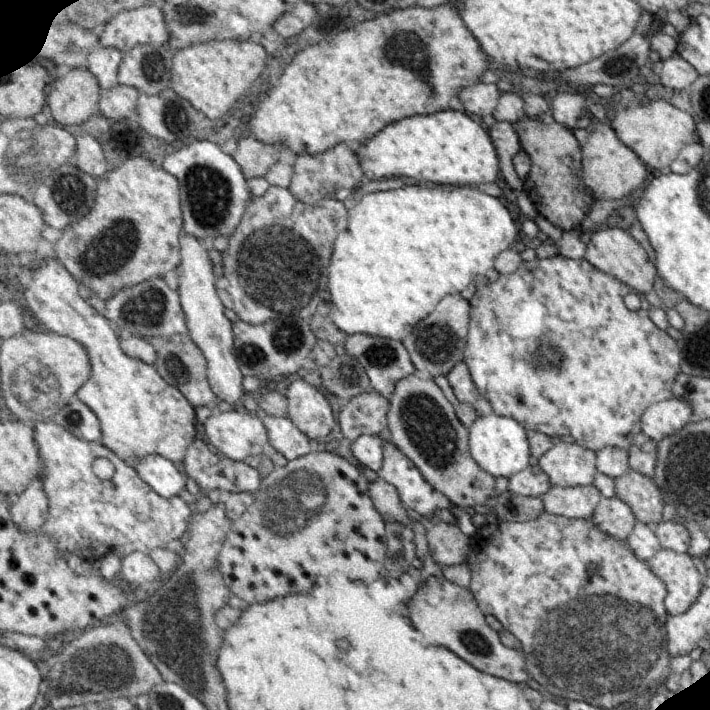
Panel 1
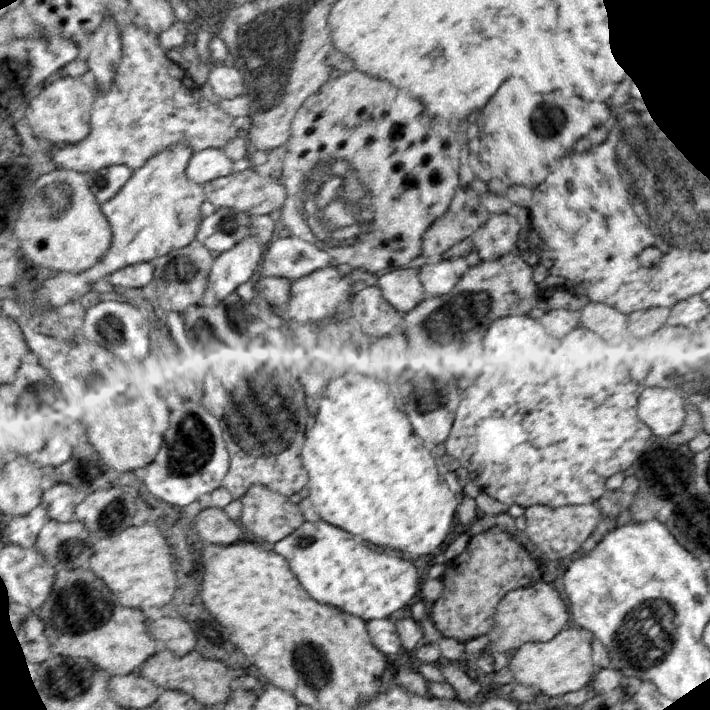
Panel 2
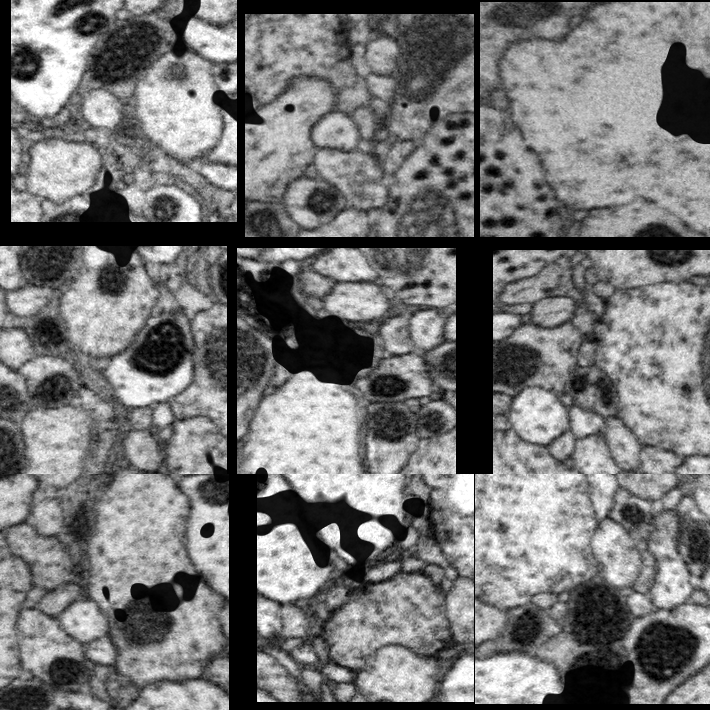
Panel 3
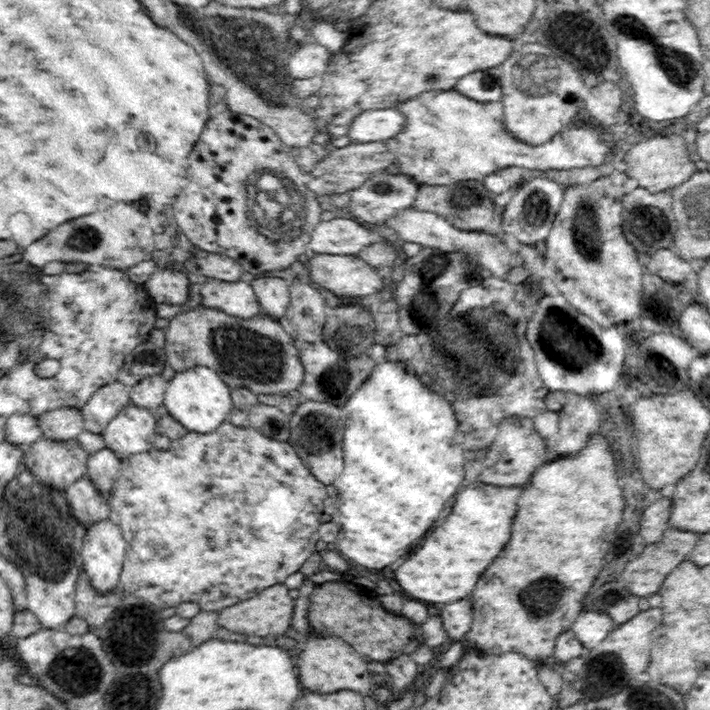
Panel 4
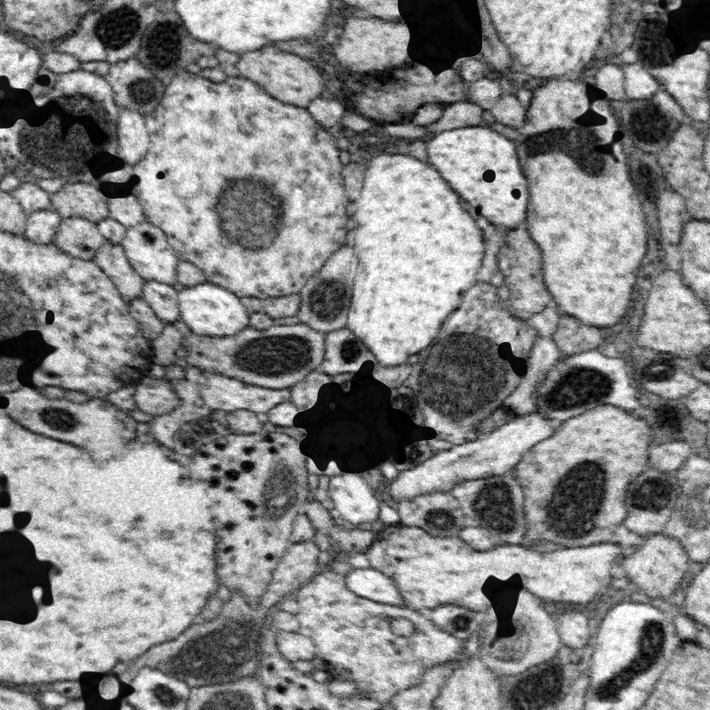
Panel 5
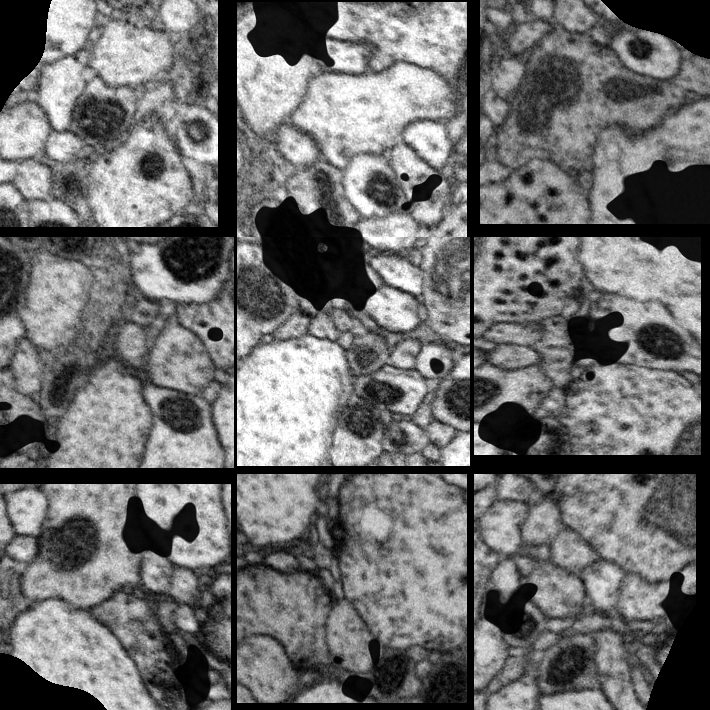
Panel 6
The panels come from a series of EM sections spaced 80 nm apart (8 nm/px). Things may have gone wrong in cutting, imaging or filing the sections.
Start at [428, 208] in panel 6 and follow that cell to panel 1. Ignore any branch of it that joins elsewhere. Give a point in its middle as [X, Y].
[207, 470]

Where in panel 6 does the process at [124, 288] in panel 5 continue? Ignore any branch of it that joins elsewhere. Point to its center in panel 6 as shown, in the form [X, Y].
[543, 525]

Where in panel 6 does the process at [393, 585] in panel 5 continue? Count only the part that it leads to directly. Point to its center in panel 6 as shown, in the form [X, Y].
[432, 142]

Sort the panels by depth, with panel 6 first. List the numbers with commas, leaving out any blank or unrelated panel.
6, 3, 2, 4, 1, 5

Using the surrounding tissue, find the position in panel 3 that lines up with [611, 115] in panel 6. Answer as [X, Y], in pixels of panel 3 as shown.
[512, 43]

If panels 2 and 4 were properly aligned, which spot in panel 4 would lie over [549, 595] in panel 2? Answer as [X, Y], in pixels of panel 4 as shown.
[305, 658]

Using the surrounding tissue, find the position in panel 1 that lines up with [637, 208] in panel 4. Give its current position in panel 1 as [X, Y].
[65, 214]

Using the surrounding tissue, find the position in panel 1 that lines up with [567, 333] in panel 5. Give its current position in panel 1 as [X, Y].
[260, 166]

